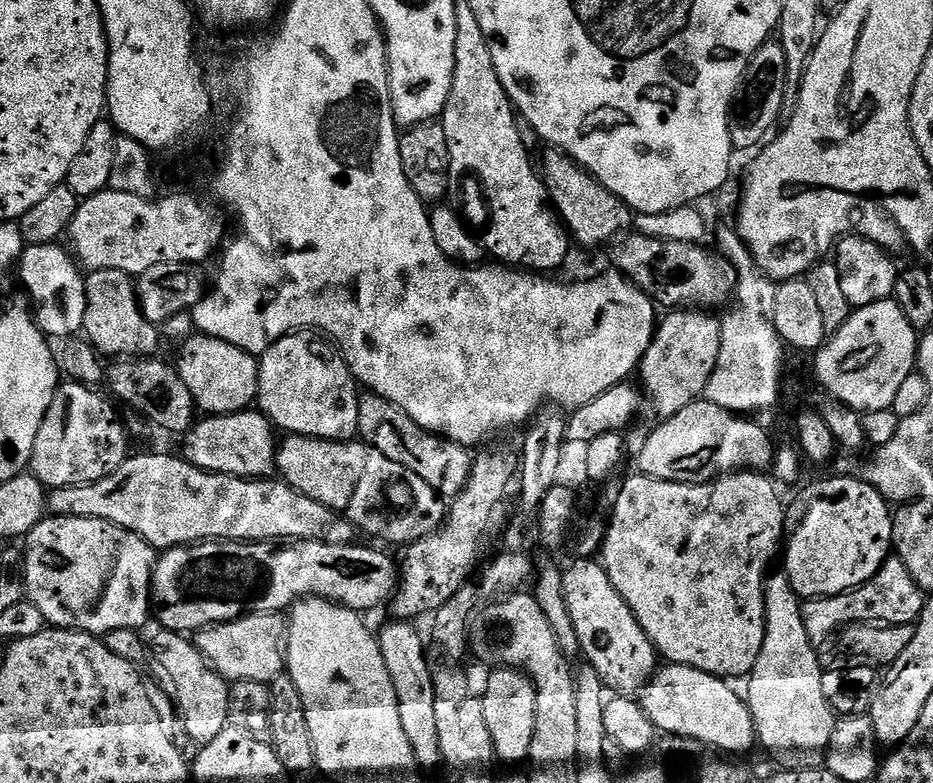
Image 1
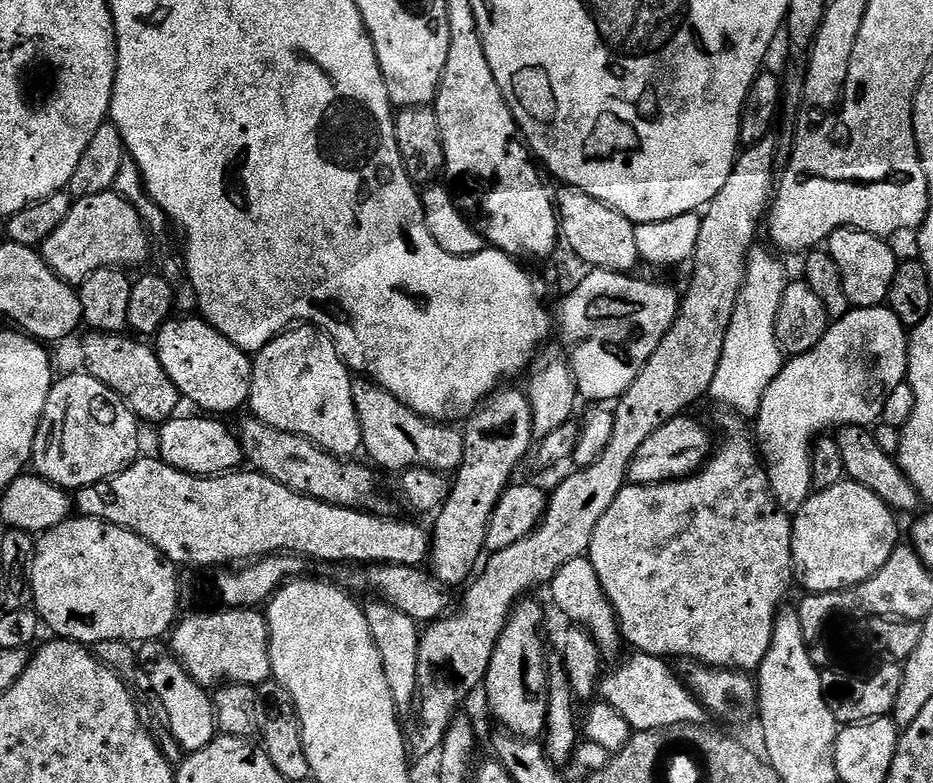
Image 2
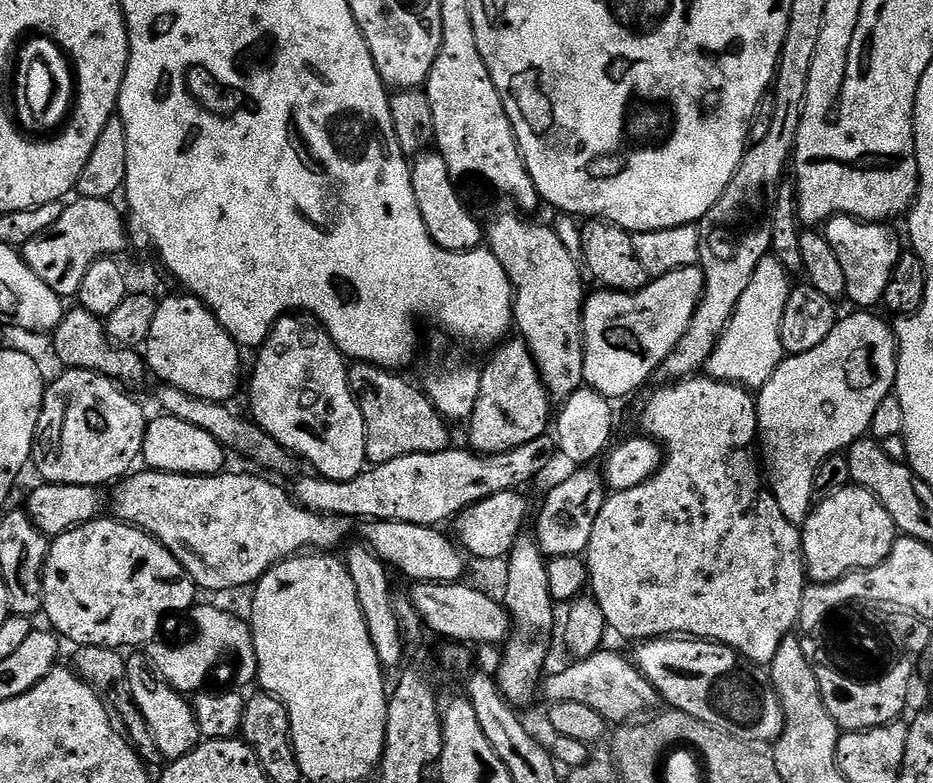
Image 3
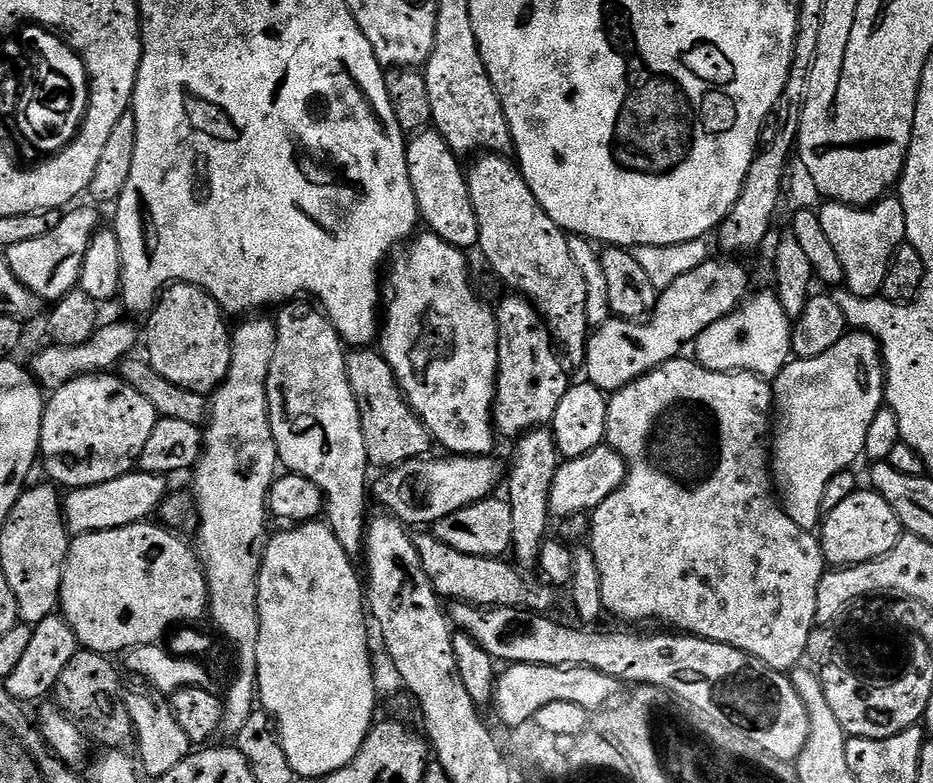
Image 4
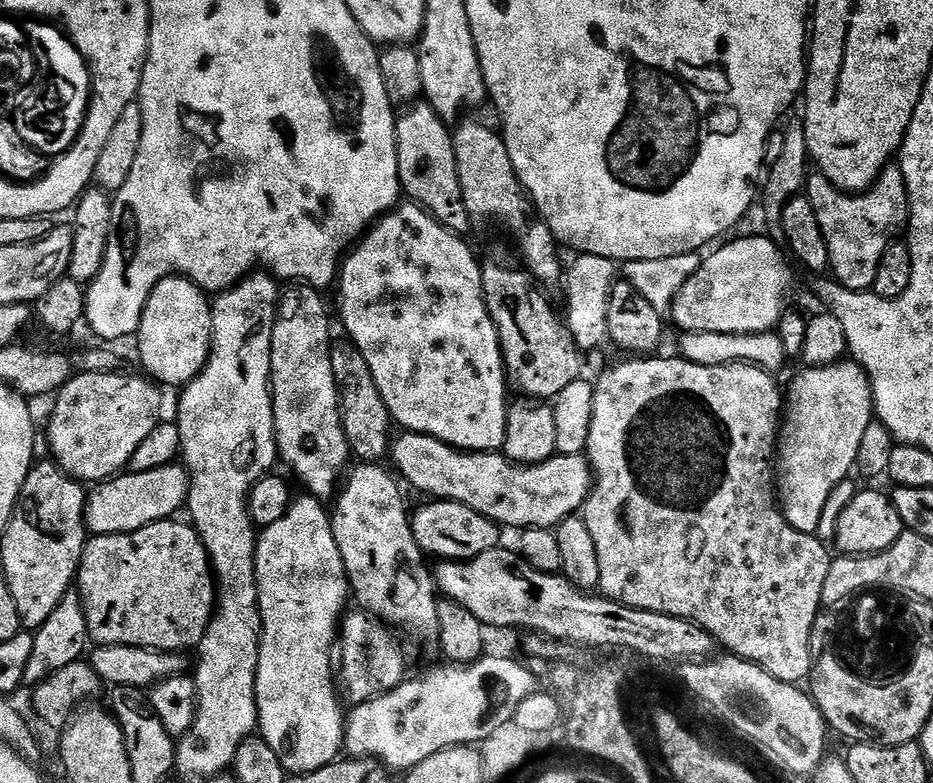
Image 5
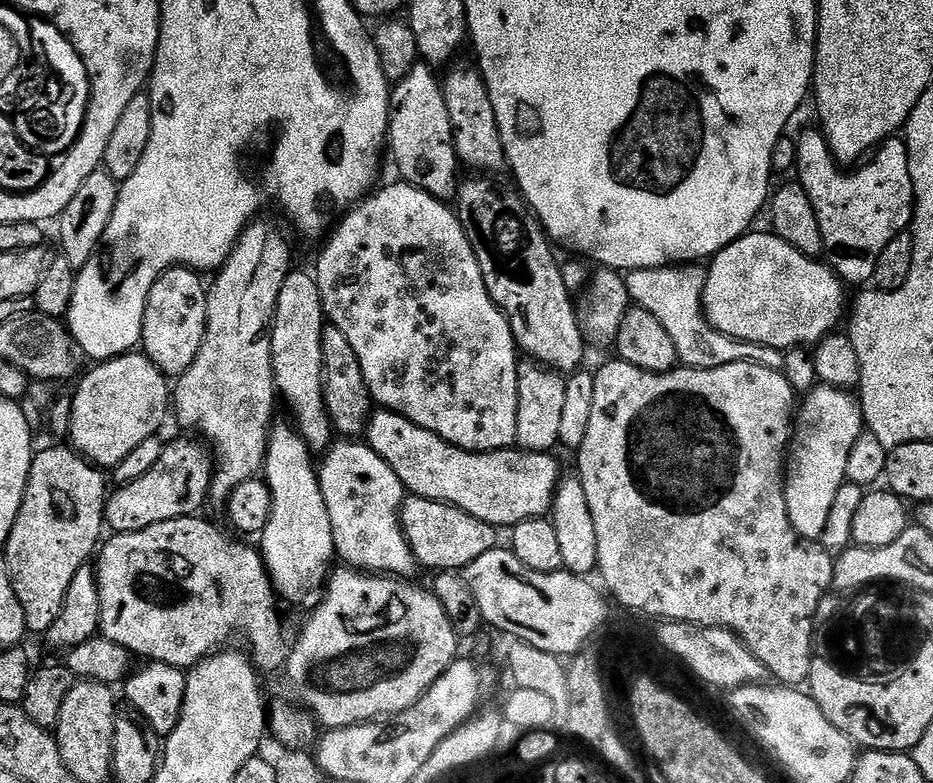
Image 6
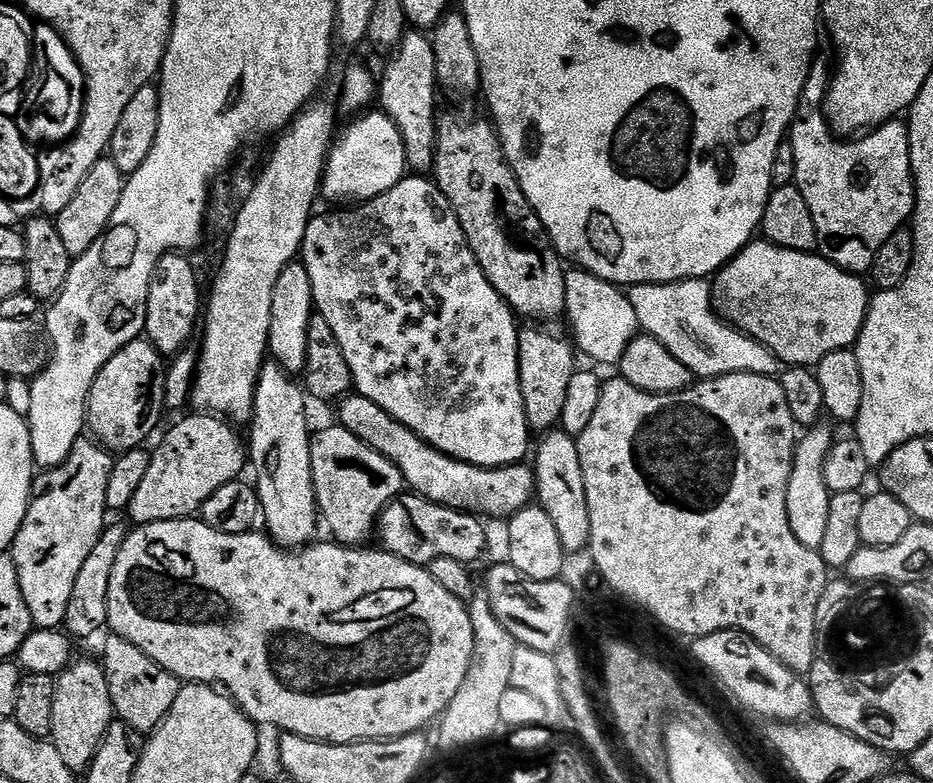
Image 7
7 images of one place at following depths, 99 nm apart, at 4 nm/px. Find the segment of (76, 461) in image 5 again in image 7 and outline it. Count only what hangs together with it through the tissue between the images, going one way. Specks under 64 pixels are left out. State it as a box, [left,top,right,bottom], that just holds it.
[86,338,166,454]

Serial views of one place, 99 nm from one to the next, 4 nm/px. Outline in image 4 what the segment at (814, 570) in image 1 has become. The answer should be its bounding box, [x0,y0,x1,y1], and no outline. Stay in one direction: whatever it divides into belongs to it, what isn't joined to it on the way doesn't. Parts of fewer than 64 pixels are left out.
[818,490,902,566]

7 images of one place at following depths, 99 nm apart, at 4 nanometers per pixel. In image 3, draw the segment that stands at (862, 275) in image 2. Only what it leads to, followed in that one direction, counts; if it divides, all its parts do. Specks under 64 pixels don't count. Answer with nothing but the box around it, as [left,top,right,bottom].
[822,214,902,310]

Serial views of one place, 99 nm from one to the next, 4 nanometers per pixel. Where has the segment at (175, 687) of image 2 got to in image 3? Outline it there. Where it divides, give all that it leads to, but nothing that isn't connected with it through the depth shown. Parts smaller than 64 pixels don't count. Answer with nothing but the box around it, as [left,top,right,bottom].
[127,655,202,762]

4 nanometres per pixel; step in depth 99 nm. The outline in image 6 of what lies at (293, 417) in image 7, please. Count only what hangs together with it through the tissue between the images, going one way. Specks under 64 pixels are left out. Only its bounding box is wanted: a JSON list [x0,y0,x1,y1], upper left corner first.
[258,423,337,596]

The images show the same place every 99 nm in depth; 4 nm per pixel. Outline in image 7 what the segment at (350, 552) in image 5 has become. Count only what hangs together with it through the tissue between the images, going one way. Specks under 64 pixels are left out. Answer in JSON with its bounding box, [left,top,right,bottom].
[310,426,406,546]

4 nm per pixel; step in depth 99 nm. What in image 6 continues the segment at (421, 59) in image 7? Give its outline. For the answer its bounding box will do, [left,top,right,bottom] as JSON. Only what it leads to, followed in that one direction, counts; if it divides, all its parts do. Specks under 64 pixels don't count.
[386,62,458,202]

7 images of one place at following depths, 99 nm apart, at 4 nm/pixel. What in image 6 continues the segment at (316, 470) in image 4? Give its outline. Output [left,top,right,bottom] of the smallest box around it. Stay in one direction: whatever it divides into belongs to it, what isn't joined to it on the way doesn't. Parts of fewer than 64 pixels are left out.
[272,271,334,450]

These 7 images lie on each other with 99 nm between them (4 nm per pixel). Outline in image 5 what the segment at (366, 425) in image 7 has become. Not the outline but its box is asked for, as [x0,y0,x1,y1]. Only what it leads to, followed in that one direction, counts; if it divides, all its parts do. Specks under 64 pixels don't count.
[390,432,594,529]

